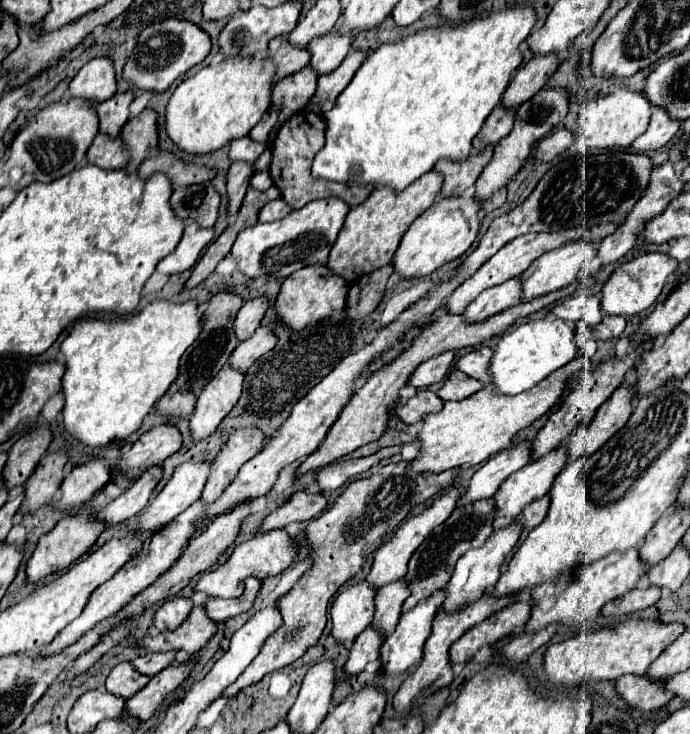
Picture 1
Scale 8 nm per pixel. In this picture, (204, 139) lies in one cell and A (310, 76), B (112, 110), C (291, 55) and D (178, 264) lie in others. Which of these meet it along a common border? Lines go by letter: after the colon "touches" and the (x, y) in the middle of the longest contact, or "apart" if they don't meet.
A: touches (271, 94)
B: apart
C: touches (275, 66)
D: apart

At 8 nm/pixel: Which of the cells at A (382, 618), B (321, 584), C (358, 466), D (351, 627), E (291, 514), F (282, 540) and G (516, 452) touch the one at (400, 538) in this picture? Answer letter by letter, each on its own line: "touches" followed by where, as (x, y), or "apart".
A: touches (390, 582)
B: touches (399, 525)
C: apart
D: touches (371, 583)
E: apart
F: apart
G: touches (460, 498)

